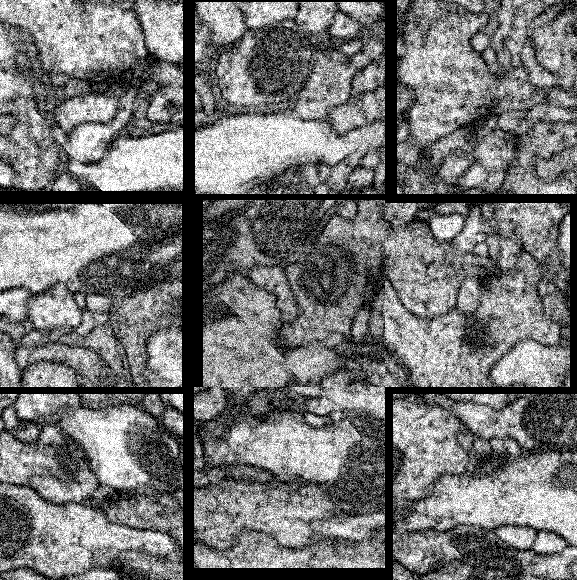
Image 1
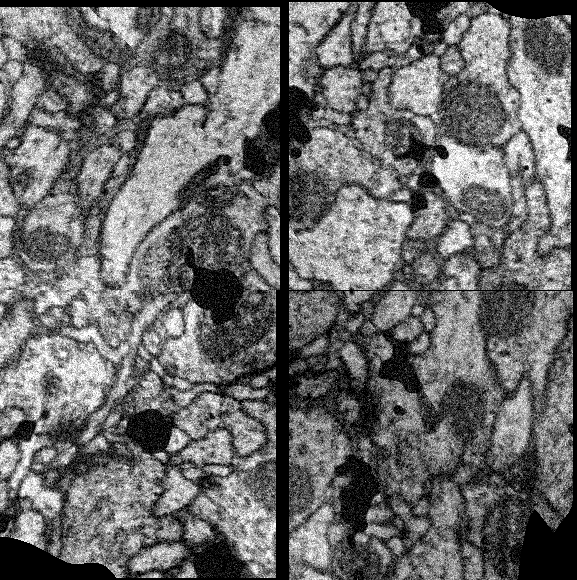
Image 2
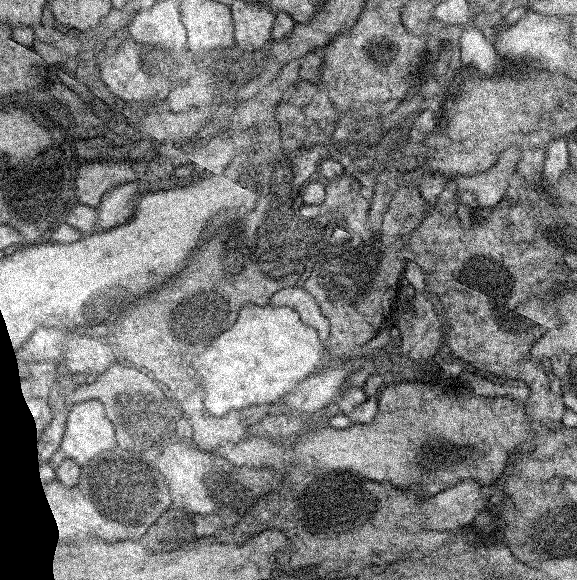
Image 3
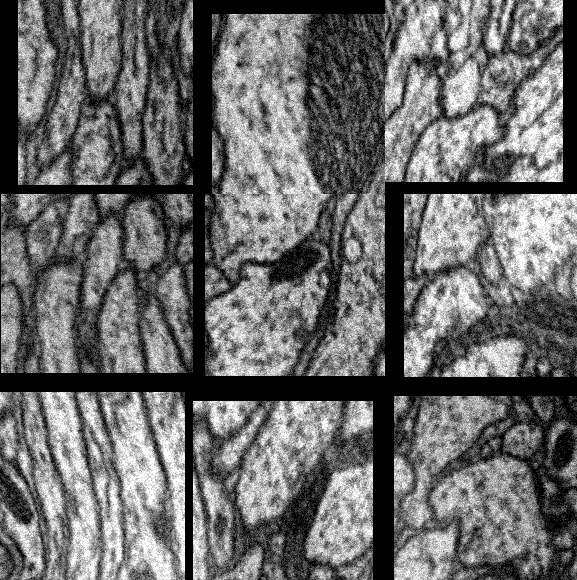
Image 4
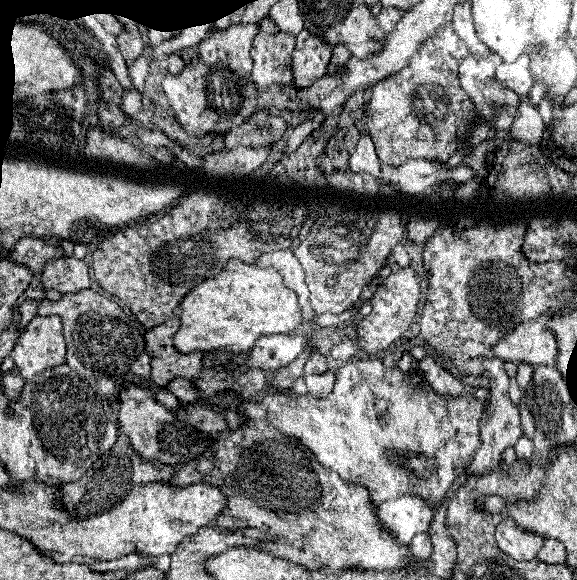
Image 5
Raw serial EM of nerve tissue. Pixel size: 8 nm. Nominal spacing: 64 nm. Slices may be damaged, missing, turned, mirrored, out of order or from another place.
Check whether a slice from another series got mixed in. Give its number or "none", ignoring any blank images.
4

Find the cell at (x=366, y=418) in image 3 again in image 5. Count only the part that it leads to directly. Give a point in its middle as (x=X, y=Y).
(x=323, y=385)

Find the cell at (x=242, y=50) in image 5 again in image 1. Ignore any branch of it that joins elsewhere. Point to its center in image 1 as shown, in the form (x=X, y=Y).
(x=219, y=14)

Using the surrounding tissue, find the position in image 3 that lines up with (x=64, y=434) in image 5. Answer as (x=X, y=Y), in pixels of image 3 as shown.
(x=122, y=502)

